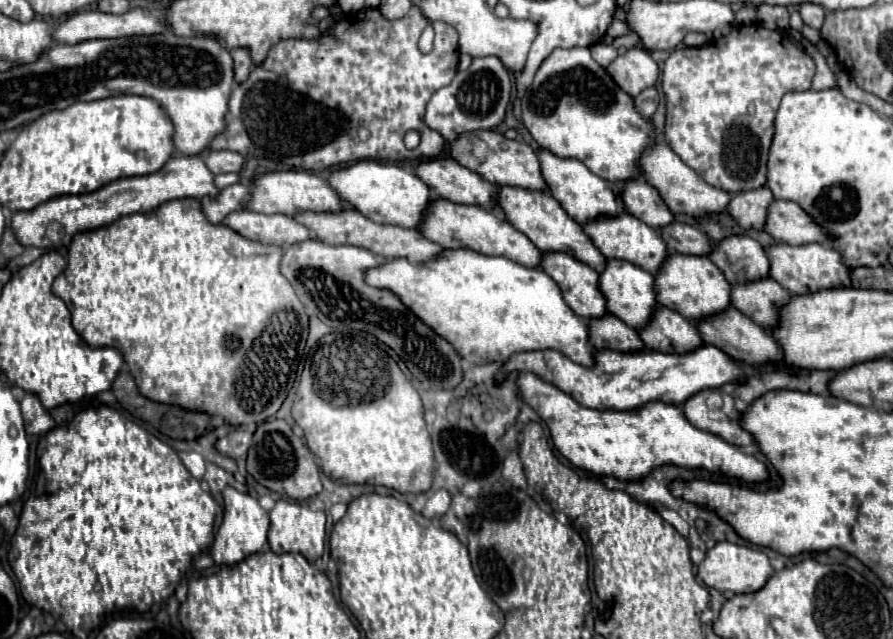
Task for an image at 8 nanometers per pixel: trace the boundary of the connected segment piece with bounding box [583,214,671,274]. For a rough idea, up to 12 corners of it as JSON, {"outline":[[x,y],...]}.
{"outline":[[631,214],[585,224],[607,258],[657,274],[669,258],[659,232]]}

